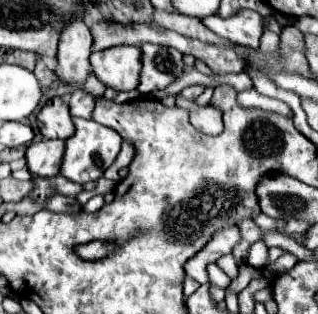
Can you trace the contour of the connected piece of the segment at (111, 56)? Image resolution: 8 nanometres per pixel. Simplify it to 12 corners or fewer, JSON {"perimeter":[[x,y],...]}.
{"perimeter":[[140,47],[90,55],[94,75],[118,91],[140,83]]}

